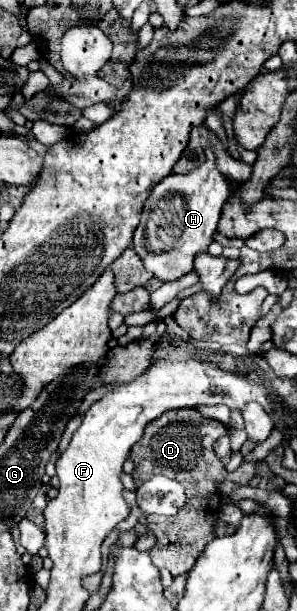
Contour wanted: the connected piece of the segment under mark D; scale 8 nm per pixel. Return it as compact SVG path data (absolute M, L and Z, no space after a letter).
M191 409L167 411L145 427L143 437L131 449L131 461L135 463L135 471L133 471L135 485L141 485L155 473L163 473L183 483L187 491L187 503L175 517L169 519L169 523L149 525L149 529L157 537L157 545L149 551L149 555L155 567L169 569L173 577L189 573L195 559L203 553L205 545L213 541L213 525L219 511L217 509L219 497L215 483L219 479L227 479L225 465L221 463L221 459L217 459L213 451L213 443L219 439L219 435L225 433L227 429L219 421L207 419L199 411L191 411Z

